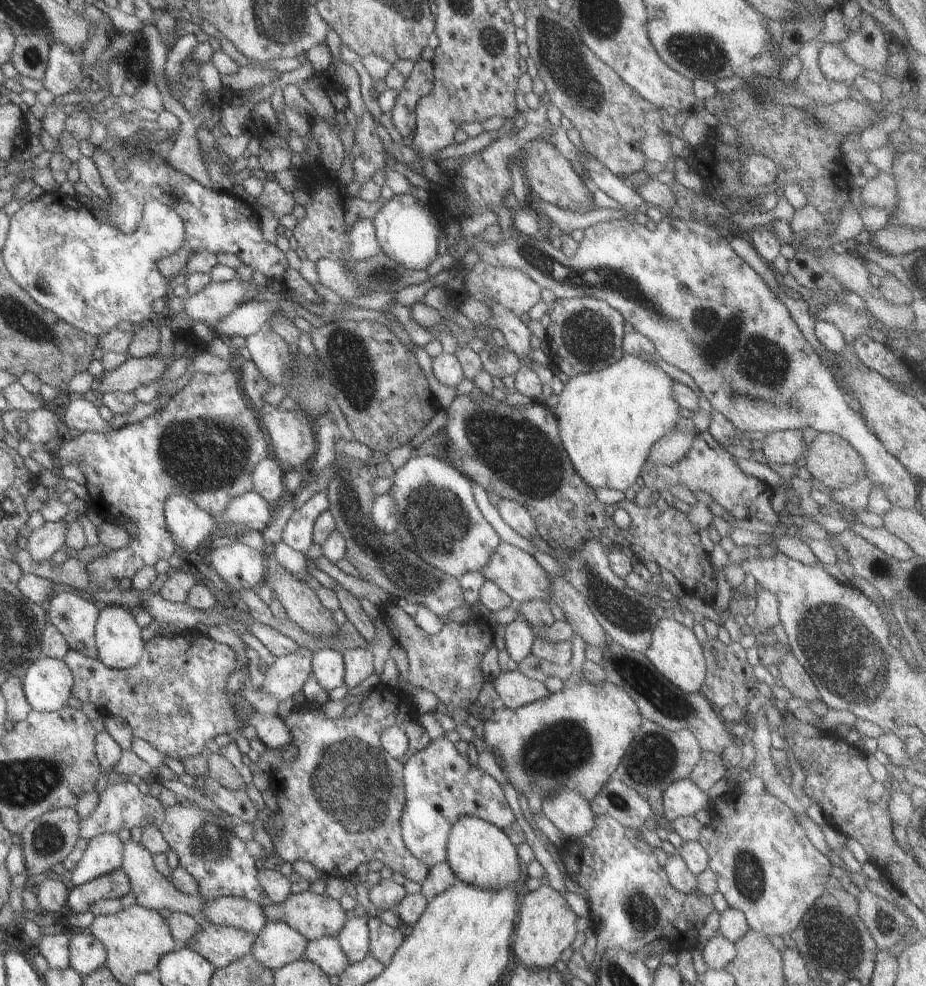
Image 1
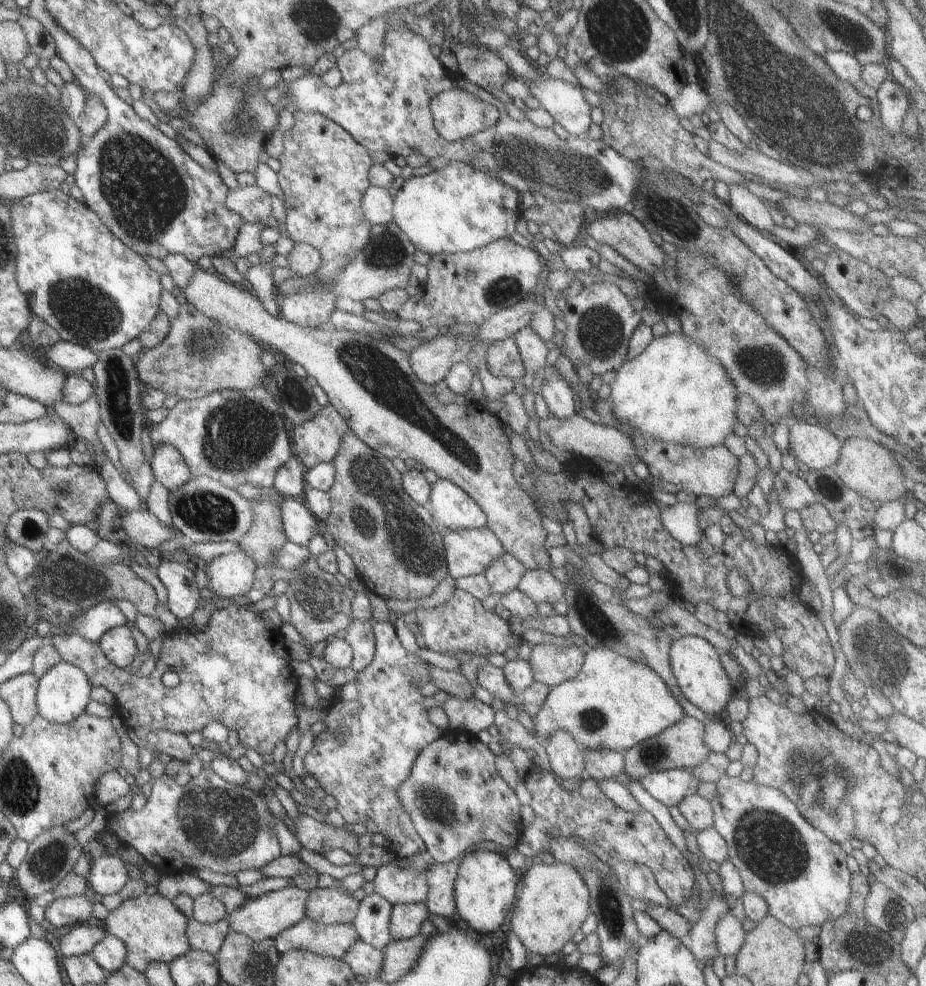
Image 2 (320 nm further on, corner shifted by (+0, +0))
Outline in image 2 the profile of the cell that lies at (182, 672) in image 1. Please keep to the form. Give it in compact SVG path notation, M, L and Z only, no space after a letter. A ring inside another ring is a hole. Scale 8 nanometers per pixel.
M229 605L215 609L210 614L205 630L187 630L183 627L166 632L160 640L160 649L154 659L154 670L147 676L131 674L127 669L112 665L100 651L96 642L71 633L59 633L49 640L61 661L80 668L91 686L101 686L114 696L114 710L129 730L143 727L153 730L168 730L182 735L200 732L211 722L219 722L228 730L238 734L238 740L257 754L270 756L275 744L285 738L295 728L296 717L292 710L292 700L296 694L297 678L287 665L290 659L285 651L285 642L278 630L268 627L259 614L246 610L244 606ZM165 672L175 672L179 682L176 686L165 687L161 676Z

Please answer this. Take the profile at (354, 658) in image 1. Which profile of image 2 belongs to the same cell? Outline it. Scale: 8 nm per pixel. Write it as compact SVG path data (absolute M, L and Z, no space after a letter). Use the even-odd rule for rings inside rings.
M353 619L342 636L352 650L349 668L355 673L359 672L371 662L375 652L372 625L369 621Z

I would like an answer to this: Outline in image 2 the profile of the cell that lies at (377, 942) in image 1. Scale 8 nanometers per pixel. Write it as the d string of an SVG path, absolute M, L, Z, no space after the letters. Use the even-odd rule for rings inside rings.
M395 903L389 919L392 940L408 939L415 936L430 912L423 903Z

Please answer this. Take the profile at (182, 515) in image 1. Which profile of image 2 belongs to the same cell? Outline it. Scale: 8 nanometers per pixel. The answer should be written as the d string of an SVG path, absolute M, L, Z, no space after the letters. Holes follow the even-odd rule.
M173 445L153 447L149 466L153 480L160 482L168 491L181 486L189 477L188 464Z

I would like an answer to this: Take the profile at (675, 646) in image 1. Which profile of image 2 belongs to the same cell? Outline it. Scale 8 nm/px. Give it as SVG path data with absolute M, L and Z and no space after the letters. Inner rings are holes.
M685 635L672 640L668 650L670 669L682 696L710 719L722 719L728 700L737 694L731 679L721 666L718 653L710 642L695 635Z

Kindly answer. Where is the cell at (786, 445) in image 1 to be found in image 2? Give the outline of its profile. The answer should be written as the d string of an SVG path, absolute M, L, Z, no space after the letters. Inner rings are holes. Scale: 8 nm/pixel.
M803 422L789 423L788 451L791 450L808 469L833 466L842 450L842 441L819 425Z

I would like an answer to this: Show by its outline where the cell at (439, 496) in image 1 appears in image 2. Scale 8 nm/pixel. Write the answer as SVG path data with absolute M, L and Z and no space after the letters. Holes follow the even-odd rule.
M447 479L430 484L426 502L438 529L459 530L481 528L486 524L485 513L466 492Z

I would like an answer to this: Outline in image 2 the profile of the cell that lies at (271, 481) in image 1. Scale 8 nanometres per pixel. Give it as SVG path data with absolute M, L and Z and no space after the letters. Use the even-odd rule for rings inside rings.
M291 455L277 469L271 488L282 495L283 498L300 498L306 487L304 481L305 471L302 462L295 455Z

